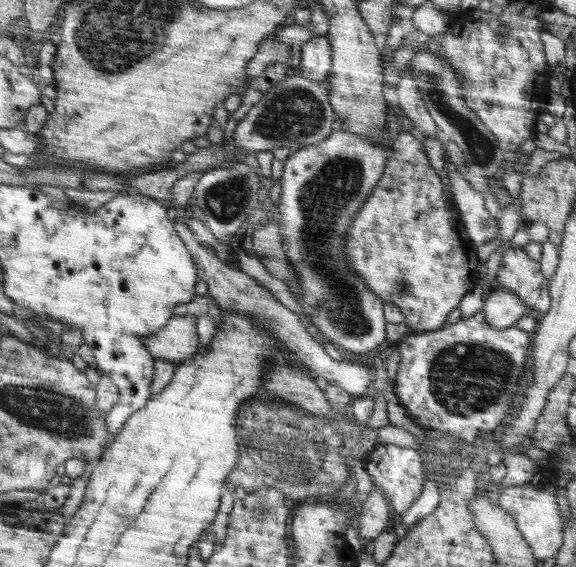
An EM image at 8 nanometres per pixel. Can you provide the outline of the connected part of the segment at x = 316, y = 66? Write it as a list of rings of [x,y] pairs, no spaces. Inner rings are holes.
[[[316,36],[310,38],[302,45],[302,54],[300,57],[300,66],[296,69],[299,75],[314,81],[322,83],[329,77],[330,68],[332,68],[332,49],[328,43],[327,36]]]

